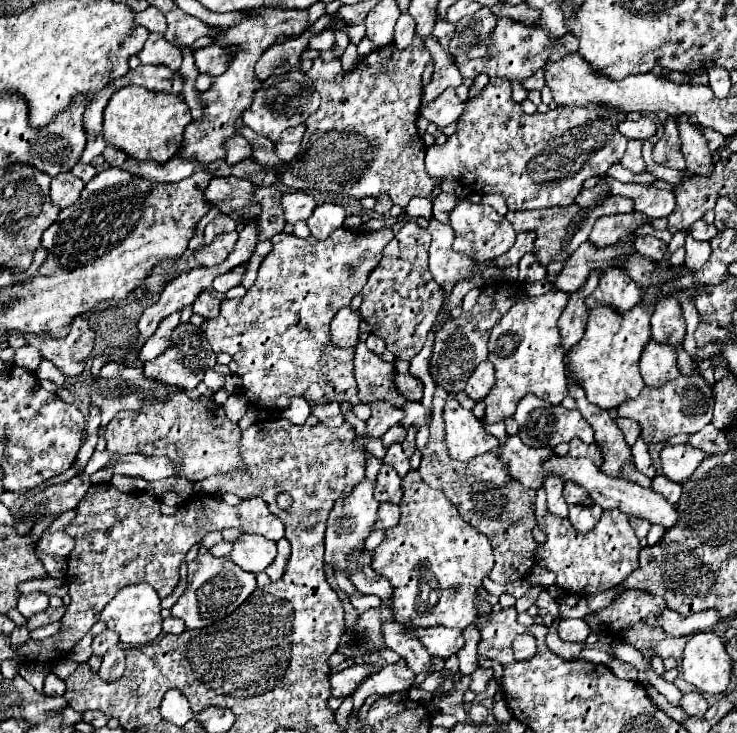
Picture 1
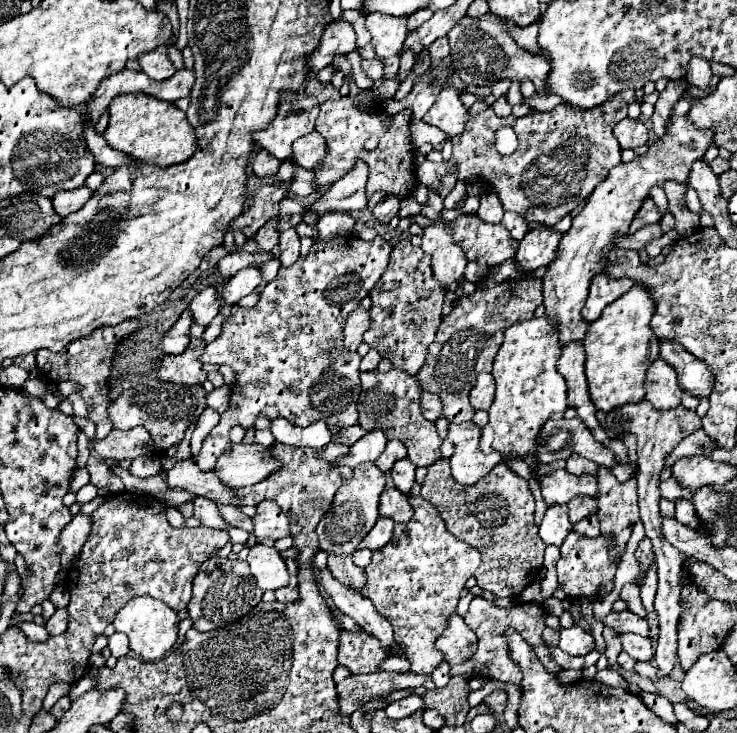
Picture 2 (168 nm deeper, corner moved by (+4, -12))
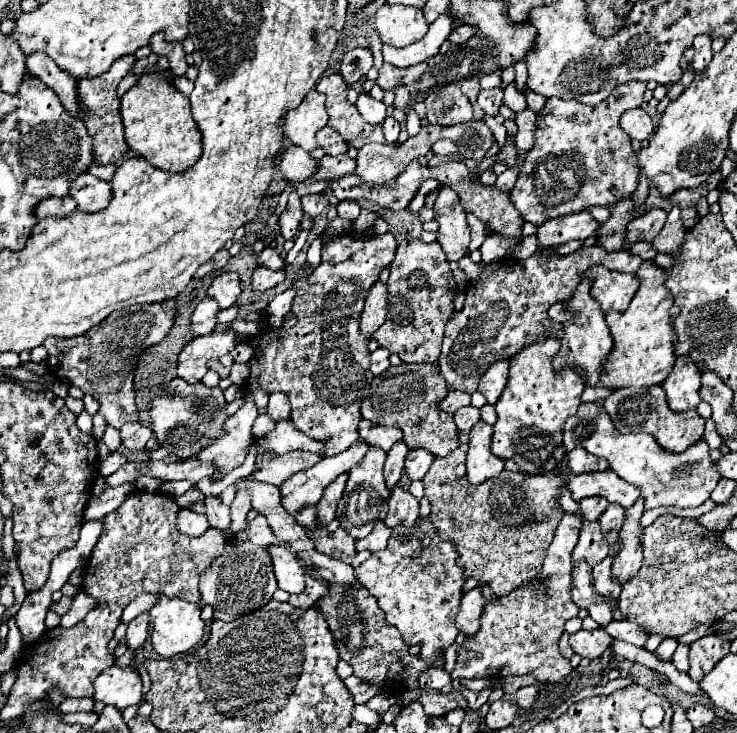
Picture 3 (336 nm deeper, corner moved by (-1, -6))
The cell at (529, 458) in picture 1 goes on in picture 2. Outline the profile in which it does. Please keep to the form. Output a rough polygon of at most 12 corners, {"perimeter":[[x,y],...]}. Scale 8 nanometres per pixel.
{"perimeter":[[565,468],[539,476],[547,504],[567,504],[577,494],[597,494],[593,474]]}

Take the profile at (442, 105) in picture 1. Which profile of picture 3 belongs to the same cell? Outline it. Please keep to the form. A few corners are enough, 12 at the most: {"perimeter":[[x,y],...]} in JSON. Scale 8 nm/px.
{"perimeter":[[458,86],[424,100],[430,124],[454,126],[472,120],[472,104]]}

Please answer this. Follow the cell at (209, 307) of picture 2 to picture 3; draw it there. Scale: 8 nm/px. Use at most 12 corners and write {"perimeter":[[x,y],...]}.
{"perimeter":[[236,272],[216,276],[208,296],[220,308],[232,306],[242,284]]}

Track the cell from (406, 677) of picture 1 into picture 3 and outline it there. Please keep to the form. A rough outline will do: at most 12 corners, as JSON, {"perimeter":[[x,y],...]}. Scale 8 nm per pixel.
{"perimeter":[[432,522],[396,526],[356,578],[406,644],[456,640],[462,568]]}

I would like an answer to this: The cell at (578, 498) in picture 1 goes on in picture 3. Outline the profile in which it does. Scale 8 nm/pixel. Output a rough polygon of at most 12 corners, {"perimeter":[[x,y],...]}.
{"perimeter":[[582,498],[584,520],[598,520],[610,502],[604,498]]}

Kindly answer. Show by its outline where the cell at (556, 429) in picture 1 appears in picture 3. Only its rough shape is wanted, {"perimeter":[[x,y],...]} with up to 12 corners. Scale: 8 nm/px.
{"perimeter":[[582,404],[564,426],[642,488],[646,508],[700,506],[720,482],[704,440],[682,454],[650,434],[620,434]]}

